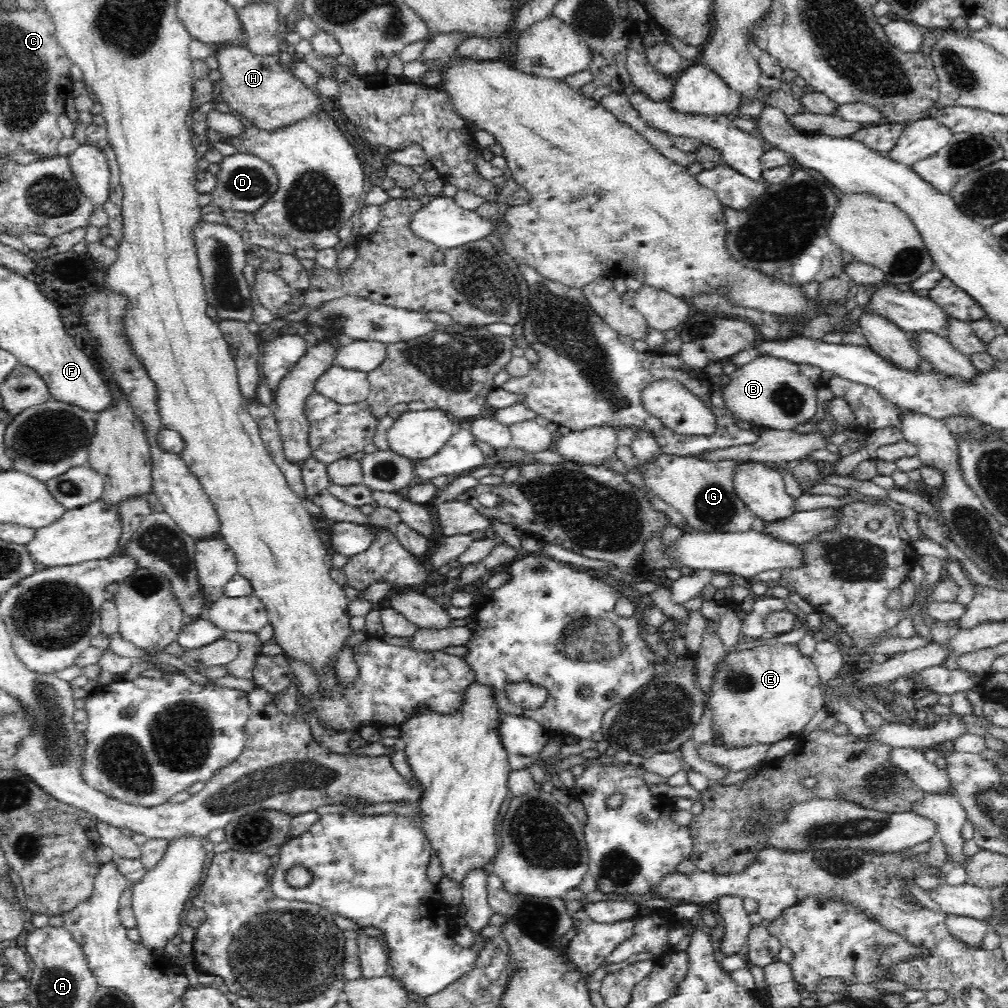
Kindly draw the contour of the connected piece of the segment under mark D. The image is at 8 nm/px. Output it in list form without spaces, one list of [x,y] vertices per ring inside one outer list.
[[[231,151],[224,153],[217,173],[217,186],[211,192],[213,203],[223,211],[234,210],[253,214],[269,202],[278,190],[279,180],[273,166],[253,154]]]

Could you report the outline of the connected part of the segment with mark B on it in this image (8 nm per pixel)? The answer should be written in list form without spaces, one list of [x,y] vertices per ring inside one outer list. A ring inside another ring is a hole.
[[[761,354],[737,367],[729,384],[721,389],[722,400],[735,419],[751,424],[753,429],[794,430],[800,424],[812,422],[818,412],[818,389],[814,382],[799,373],[794,362]]]

